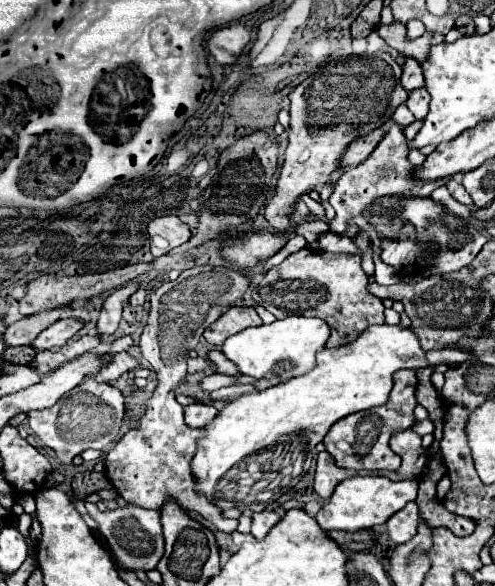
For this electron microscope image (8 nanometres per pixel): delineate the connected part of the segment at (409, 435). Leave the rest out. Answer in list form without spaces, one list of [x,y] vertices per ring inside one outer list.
[[[413,428],[397,430],[391,436],[391,448],[395,454],[401,456],[401,468],[391,472],[391,470],[379,470],[375,474],[385,476],[389,480],[409,480],[409,478],[419,478],[423,466],[427,464],[427,450],[421,444],[421,436]]]

